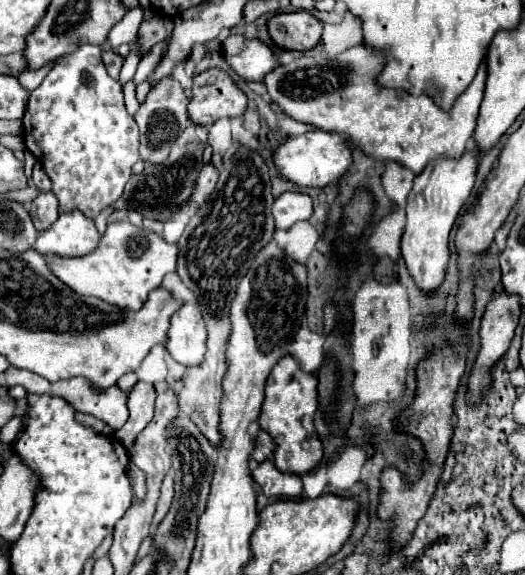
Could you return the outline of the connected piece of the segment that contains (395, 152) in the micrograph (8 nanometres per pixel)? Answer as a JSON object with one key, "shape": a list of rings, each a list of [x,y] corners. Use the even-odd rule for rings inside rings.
{"shape":[[[358,45],[324,63],[316,63],[312,57],[298,57],[288,65],[278,65],[262,83],[266,85],[272,103],[280,105],[284,115],[322,131],[342,133],[372,159],[394,161],[416,175],[420,175],[432,159],[460,159],[476,127],[486,83],[484,63],[450,113],[444,113],[432,99],[420,93],[376,87],[374,77],[382,69],[382,63],[382,53]]]}

